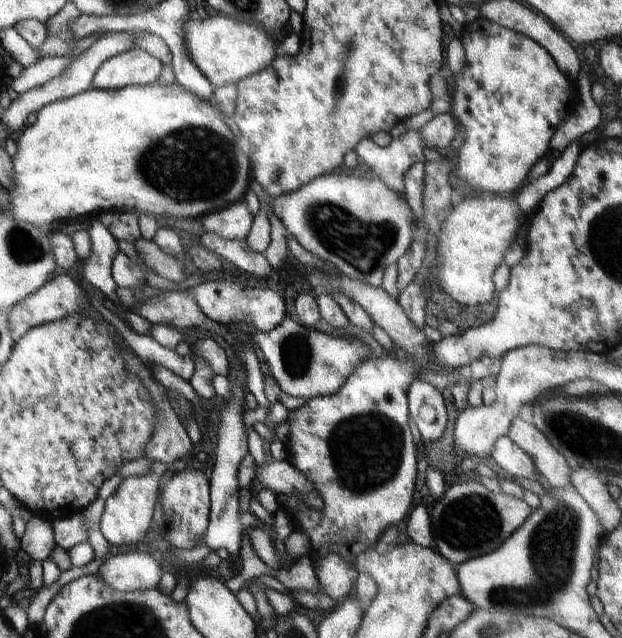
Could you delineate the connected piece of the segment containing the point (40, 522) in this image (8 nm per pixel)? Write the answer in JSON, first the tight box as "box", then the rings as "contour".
{"box":[19,516,56,561],"contour":[[[33,516],[26,521],[25,531],[19,535],[19,544],[32,560],[45,561],[50,558],[56,547],[52,524],[41,517]]]}

